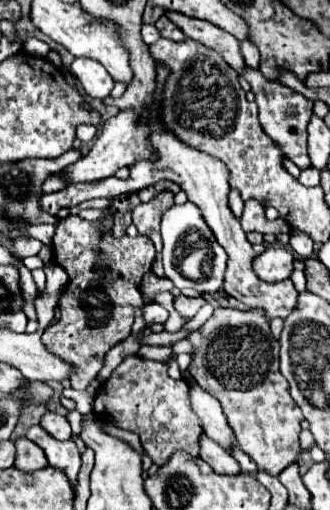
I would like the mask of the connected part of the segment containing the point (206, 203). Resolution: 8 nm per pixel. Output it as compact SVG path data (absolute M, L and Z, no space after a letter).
M159 62L157 64L157 80L155 80L155 104L153 104L153 112L151 112L151 146L155 150L155 160L143 160L143 162L137 162L131 166L131 176L129 180L119 180L115 176L111 178L105 178L101 182L91 182L89 186L67 186L59 192L53 192L53 194L43 194L39 198L39 204L41 204L41 210L51 214L51 216L57 216L59 208L73 208L77 204L81 204L83 200L91 200L91 198L115 198L119 194L125 194L125 192L137 192L145 186L151 186L155 184L157 180L173 180L181 186L181 190L189 196L191 202L195 202L201 212L205 214L205 222L211 226L217 242L225 248L229 260L227 260L227 272L225 272L225 292L237 300L241 300L243 304L247 304L249 308L261 308L267 318L275 318L275 316L281 316L285 318L295 302L297 302L297 290L293 285L290 278L280 282L263 282L255 276L253 268L251 268L251 262L257 254L261 254L265 250L265 246L253 246L249 240L247 240L247 234L245 230L241 228L239 224L239 218L231 212L229 208L229 202L227 202L227 196L229 196L229 170L227 166L219 160L219 158L213 158L211 154L207 152L201 152L193 146L187 146L185 142L181 142L171 130L167 130L167 126L161 122L161 94L165 90L165 82L169 78L171 70Z

